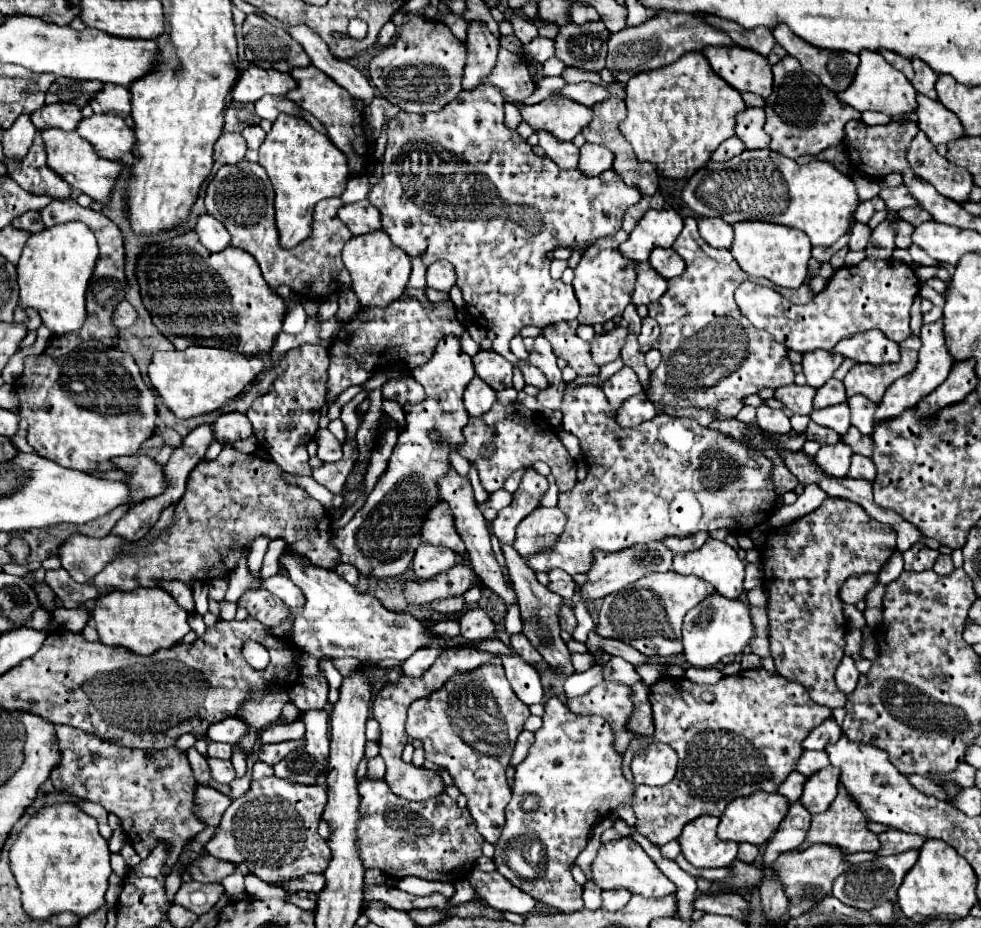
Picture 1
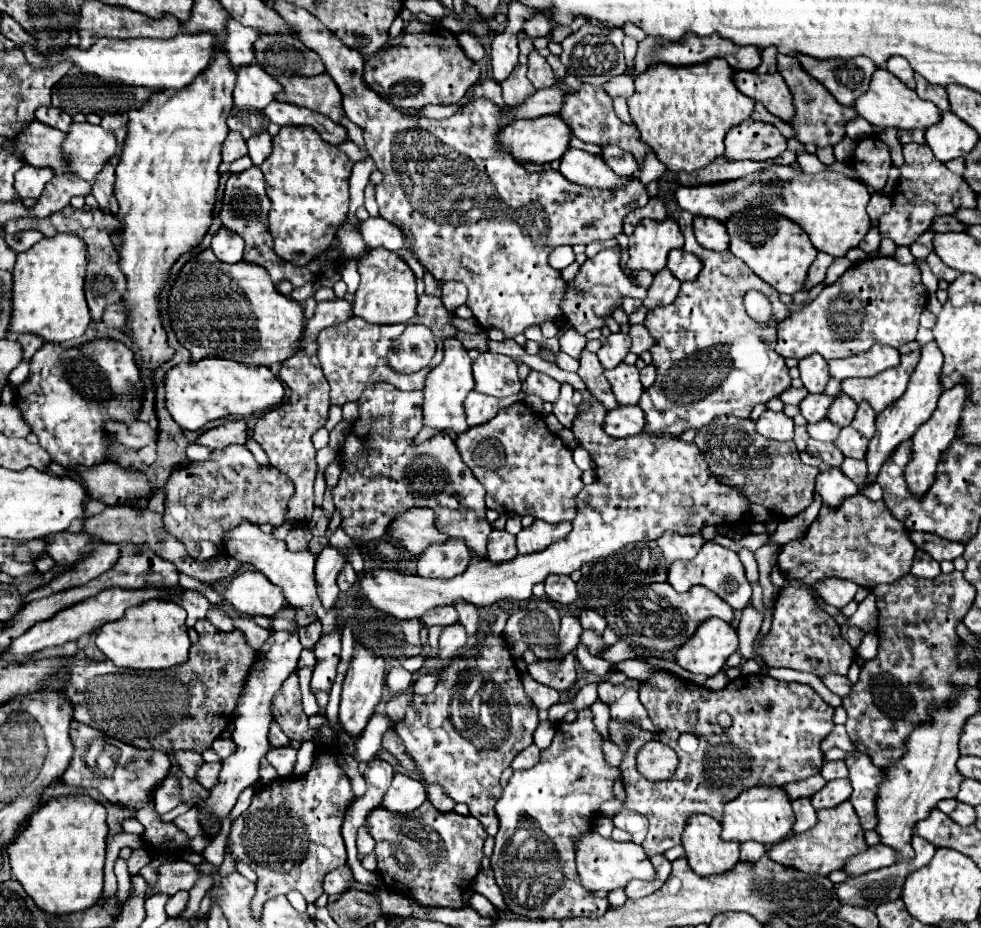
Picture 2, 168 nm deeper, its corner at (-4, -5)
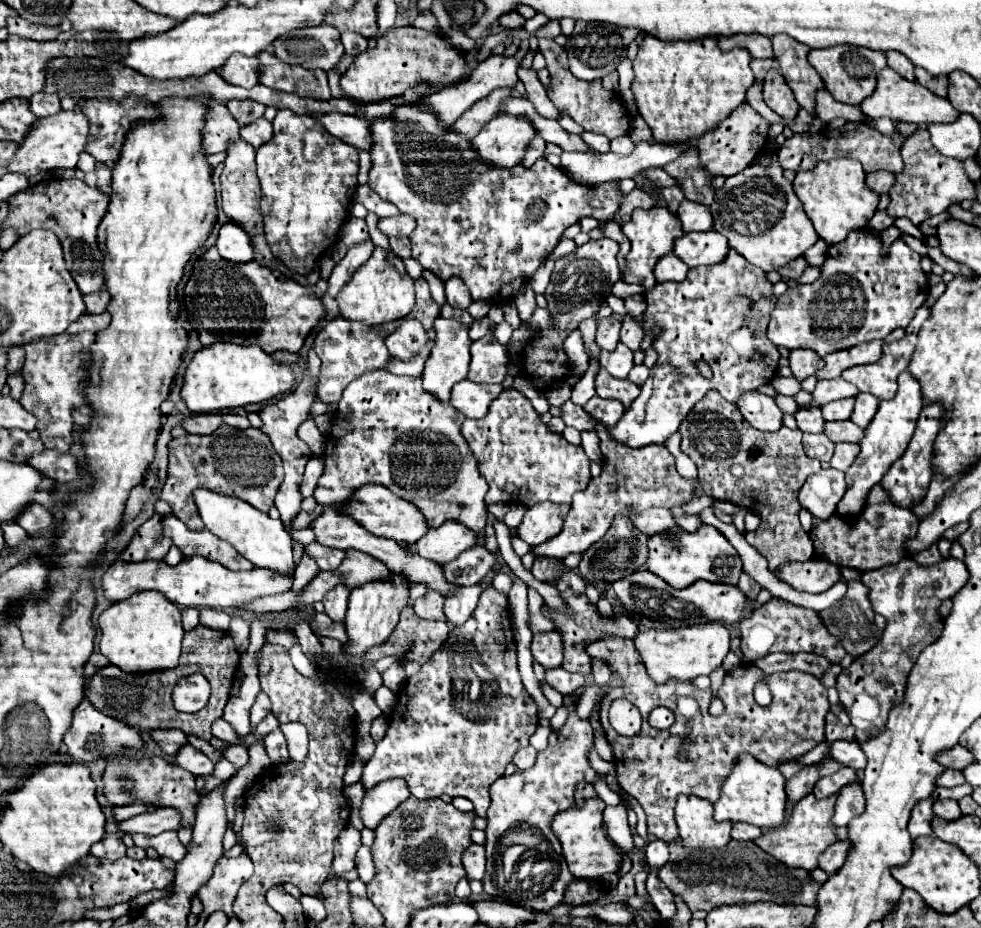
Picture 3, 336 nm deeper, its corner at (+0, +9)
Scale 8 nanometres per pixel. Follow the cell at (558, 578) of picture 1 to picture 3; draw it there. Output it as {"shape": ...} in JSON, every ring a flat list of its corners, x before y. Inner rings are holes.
{"shape":[[548,556,536,558,536,562,534,562,532,568,530,568,530,572,534,574,536,580,540,580,540,582,550,582,550,584,562,574,562,570,564,570,562,560,552,560,552,558,548,558]]}

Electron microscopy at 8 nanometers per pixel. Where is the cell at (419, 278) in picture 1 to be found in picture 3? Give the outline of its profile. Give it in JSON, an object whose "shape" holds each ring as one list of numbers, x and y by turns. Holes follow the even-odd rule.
{"shape":[[390,236,390,248,400,258,410,258,410,240,408,236]]}

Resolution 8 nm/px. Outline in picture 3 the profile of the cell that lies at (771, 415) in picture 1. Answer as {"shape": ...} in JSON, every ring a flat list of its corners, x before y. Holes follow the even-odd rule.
{"shape":[[746,392,736,402,740,414,748,424,762,432,776,432,782,426,782,410,778,408,776,400,760,394,760,392]]}

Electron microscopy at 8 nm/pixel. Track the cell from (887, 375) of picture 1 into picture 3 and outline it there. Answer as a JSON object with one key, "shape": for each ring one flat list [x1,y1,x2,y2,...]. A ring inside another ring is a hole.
{"shape":[[906,334,902,340,886,342,878,362,848,368,842,378,858,386,860,392,870,392,878,400,890,400,898,390,898,376,908,368,908,362,916,350,916,342,916,334]]}

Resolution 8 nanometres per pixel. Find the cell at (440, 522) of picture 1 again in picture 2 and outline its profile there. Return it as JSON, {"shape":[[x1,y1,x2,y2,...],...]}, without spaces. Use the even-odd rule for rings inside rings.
{"shape":[[412,508,396,516,390,522,390,536,414,556,420,556,432,544,448,540,448,536,436,528,436,514,432,508]]}

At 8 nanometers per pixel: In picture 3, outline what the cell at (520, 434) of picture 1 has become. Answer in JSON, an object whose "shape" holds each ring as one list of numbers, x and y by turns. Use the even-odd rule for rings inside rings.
{"shape":[[516,388,502,390,500,396,490,404,490,410,480,420,464,420,462,434,472,448,480,474,486,478,490,490,486,494,486,504,504,502,504,504,522,504,526,508,538,502,556,502,556,504,570,504,574,492,584,490,590,482,590,462,580,446,572,446,564,440,562,434,554,434,542,424,540,416]]}

